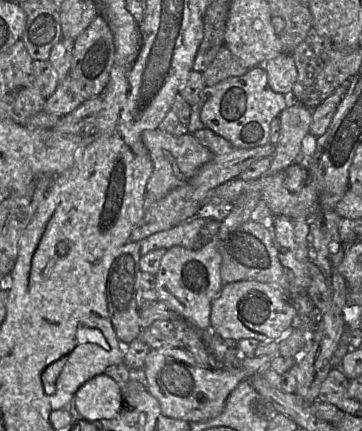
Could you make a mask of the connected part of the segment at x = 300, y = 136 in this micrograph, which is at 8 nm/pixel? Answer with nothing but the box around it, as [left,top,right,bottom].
[264,95,312,175]

